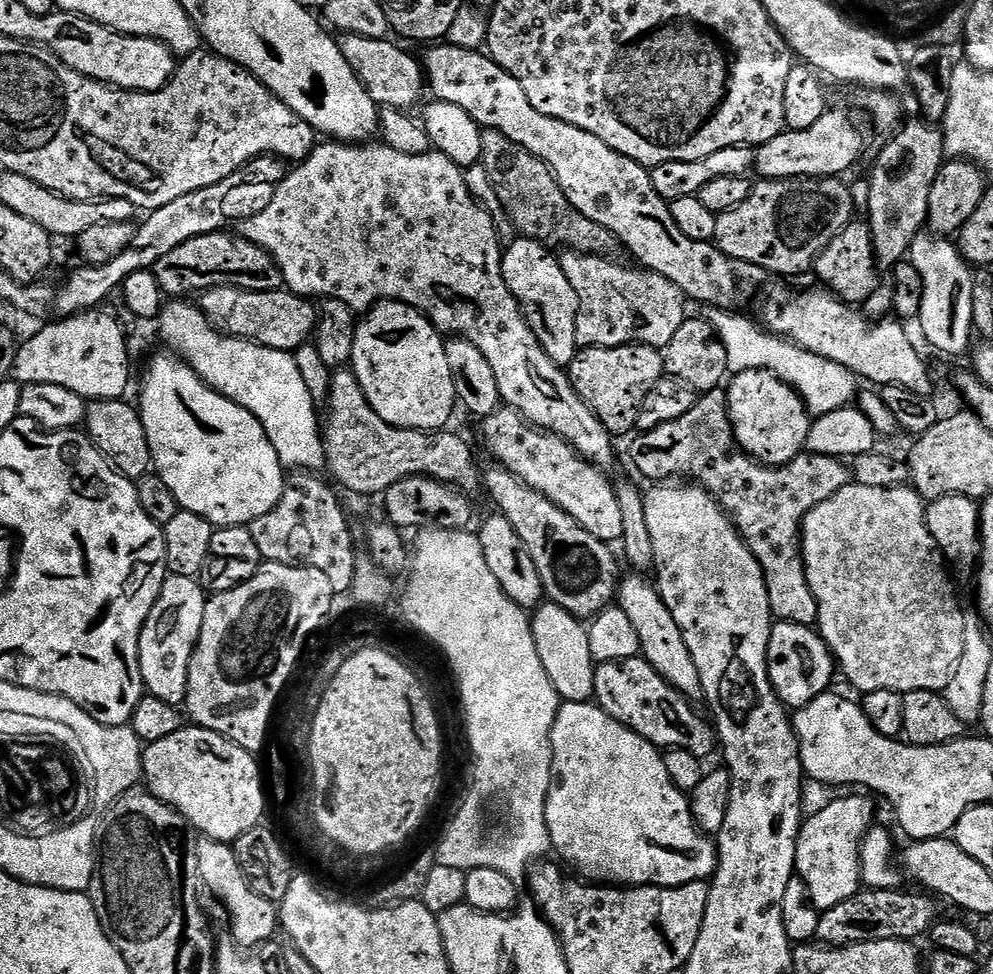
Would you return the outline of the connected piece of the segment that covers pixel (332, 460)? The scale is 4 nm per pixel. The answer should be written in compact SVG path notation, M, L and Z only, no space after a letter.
M333 371L326 407L328 420L326 416L322 424L324 462L327 471L332 471L331 479L341 489L344 487L360 496L379 497L411 476L425 476L455 486L464 494L481 491L481 465L472 461L472 448L458 433L453 430L419 432L387 424L370 406L355 372Z

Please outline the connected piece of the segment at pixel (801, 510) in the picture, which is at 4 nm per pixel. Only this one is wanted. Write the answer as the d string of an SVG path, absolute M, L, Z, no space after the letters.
M723 387L703 393L697 399L694 410L682 414L682 418L674 418L674 422L666 422L666 426L658 426L650 432L640 432L637 437L632 444L633 466L646 479L652 480L648 482L668 482L673 478L683 478L705 488L731 516L738 534L744 539L754 558L758 558L766 578L773 617L786 624L813 627L818 621L818 602L814 598L814 590L810 590L810 582L806 582L800 531L804 519L810 514L810 510L814 510L814 506L818 506L818 502L834 498L834 494L838 494L838 490L842 490L850 482L849 465L839 456L823 456L810 451L795 456L788 464L769 466L758 463L747 456L736 442L728 413L728 393Z

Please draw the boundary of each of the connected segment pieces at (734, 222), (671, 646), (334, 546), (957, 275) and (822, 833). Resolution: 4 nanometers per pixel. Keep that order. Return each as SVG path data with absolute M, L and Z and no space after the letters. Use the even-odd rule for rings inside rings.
M805 176L799 180L766 180L761 179L759 182L753 183L752 193L746 198L746 202L742 202L738 206L734 206L728 212L721 212L716 217L716 238L715 245L720 249L723 256L727 256L730 260L741 260L747 264L753 264L764 269L765 273L776 276L800 276L803 272L811 273L813 271L816 260L822 254L822 250L826 250L826 246L830 246L830 242L834 242L834 238L838 238L838 234L842 234L842 230L846 230L848 224L853 223L856 212L856 200L852 197L850 189L844 185L845 181L840 178L830 176Z
M642 574L625 575L618 589L618 607L630 618L634 630L638 630L638 642L642 658L650 666L654 666L663 680L683 696L693 702L704 699L702 678L698 678L698 666L694 666L694 658L686 647L686 638L682 638L682 630L678 622L674 622L674 614L666 610L666 602L662 602L660 591ZM648 579L648 581L646 580Z
M303 470L289 475L278 506L274 506L270 514L262 514L262 518L254 521L250 527L254 543L258 545L265 562L322 570L322 574L330 578L333 593L348 594L354 582L358 549L352 541L348 516L336 497L337 489L327 479L324 481L320 478Z
M931 234L914 238L910 262L914 270L922 274L922 306L918 325L924 331L925 338L948 356L960 356L964 351L965 355L974 344L973 265L964 259L951 239Z
M844 796L841 800L832 800L829 802L825 808L820 808L816 813L813 814L812 817L805 819L803 823L800 825L800 837L798 838L798 842L796 843L796 876L802 882L806 882L806 886L810 890L810 898L814 902L814 906L821 910L827 910L829 908L833 908L834 906L838 906L838 902L846 902L850 899L853 894L858 891L861 891L862 881L860 878L860 846L864 843L864 838L868 834L869 828L873 827L874 819L876 816L876 808L871 804L870 801L867 800L864 796Z

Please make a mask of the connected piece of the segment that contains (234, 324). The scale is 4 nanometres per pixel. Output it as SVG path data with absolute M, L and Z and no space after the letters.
M211 288L209 292L199 293L198 306L221 332L283 352L295 353L297 348L309 343L318 323L317 305L287 290L243 292L240 288Z

